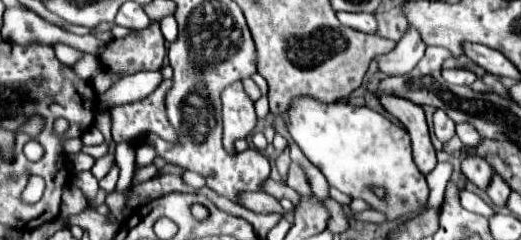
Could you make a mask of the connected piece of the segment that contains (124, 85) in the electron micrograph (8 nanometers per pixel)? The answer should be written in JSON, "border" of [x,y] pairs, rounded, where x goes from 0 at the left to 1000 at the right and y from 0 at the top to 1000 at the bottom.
{"border":[[[263,300],[263,308],[240,317],[202,392],[190,392],[190,442],[213,450],[221,433],[251,433],[251,425],[274,417],[309,350],[309,333],[313,333],[309,300]]]}

